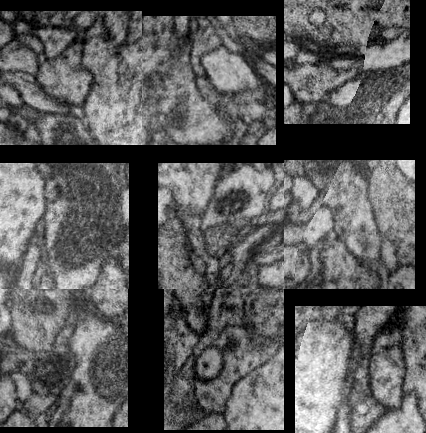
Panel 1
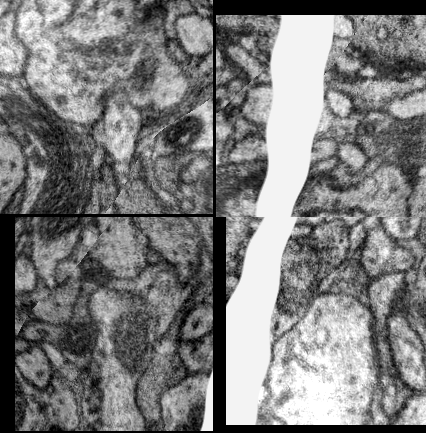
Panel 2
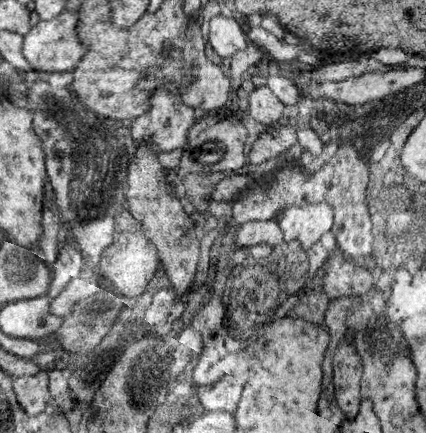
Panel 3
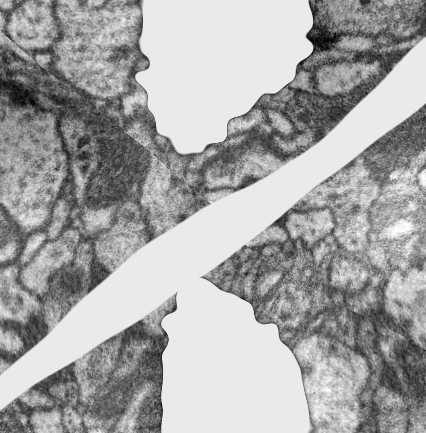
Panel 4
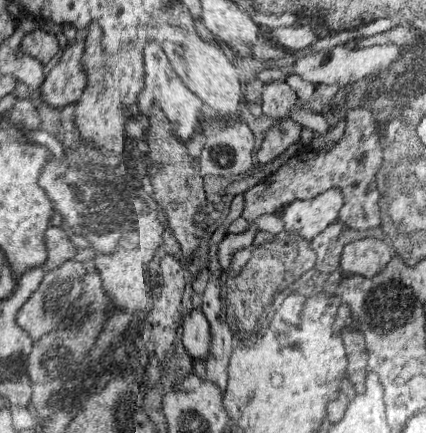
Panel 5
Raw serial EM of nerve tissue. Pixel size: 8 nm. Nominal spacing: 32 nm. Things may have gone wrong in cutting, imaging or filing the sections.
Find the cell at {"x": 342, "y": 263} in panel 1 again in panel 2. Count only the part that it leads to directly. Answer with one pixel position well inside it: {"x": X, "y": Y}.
{"x": 379, "y": 256}

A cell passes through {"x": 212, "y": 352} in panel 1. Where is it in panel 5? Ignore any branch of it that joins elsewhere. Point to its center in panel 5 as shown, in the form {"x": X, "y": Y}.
{"x": 197, "y": 340}

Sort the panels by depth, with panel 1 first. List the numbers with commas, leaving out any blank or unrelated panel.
1, 2, 3, 4, 5

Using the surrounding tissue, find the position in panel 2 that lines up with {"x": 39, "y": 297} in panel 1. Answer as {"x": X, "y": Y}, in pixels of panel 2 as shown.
{"x": 24, "y": 299}

